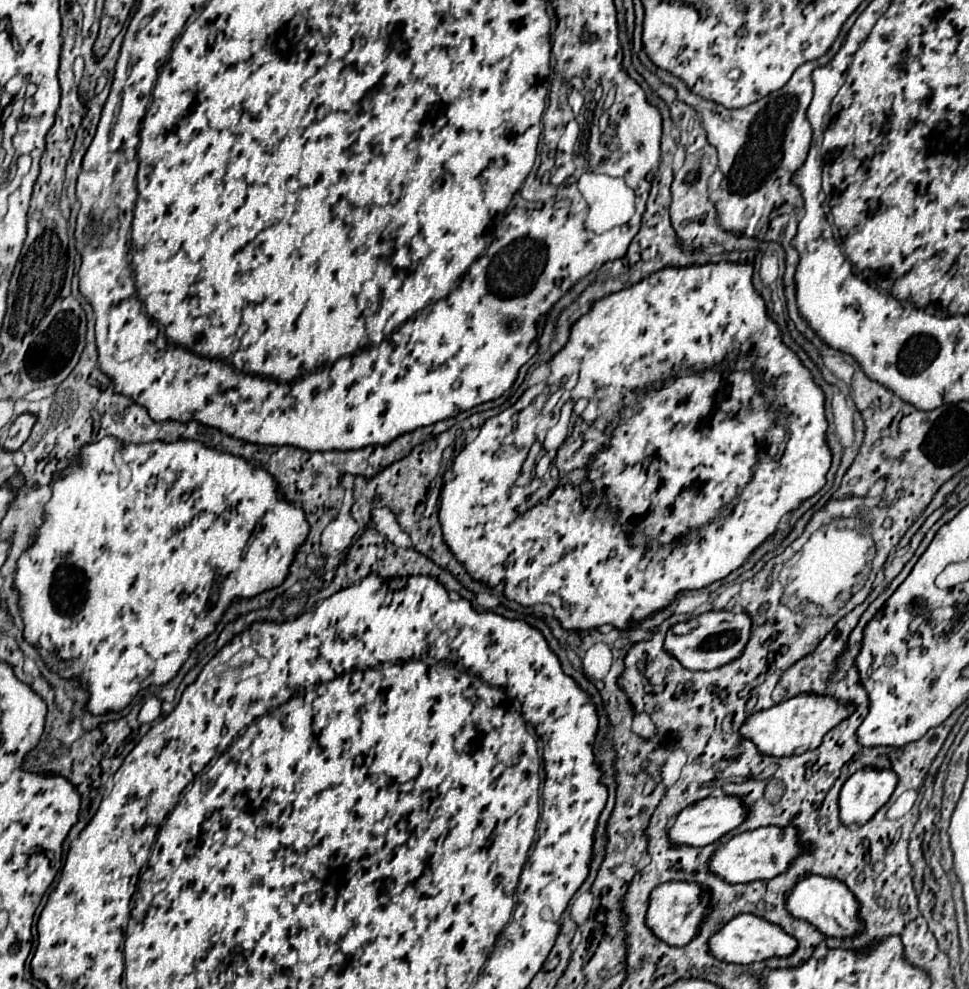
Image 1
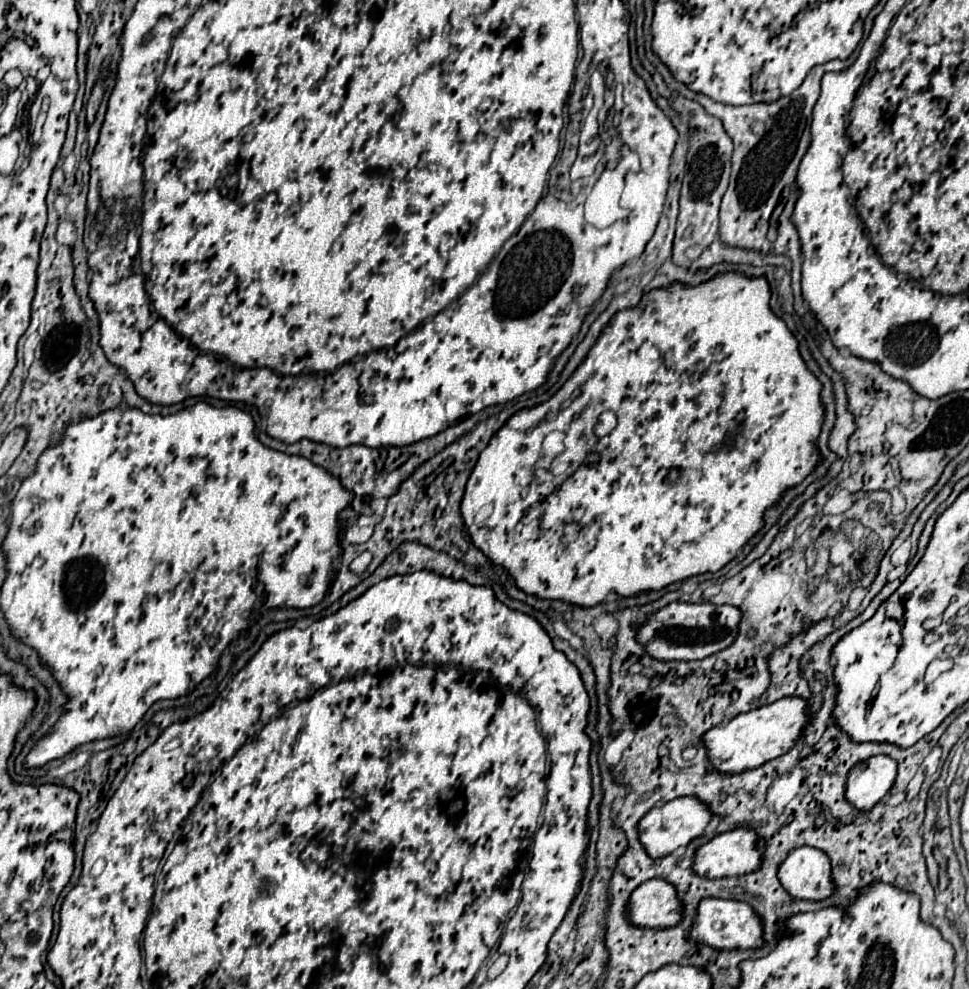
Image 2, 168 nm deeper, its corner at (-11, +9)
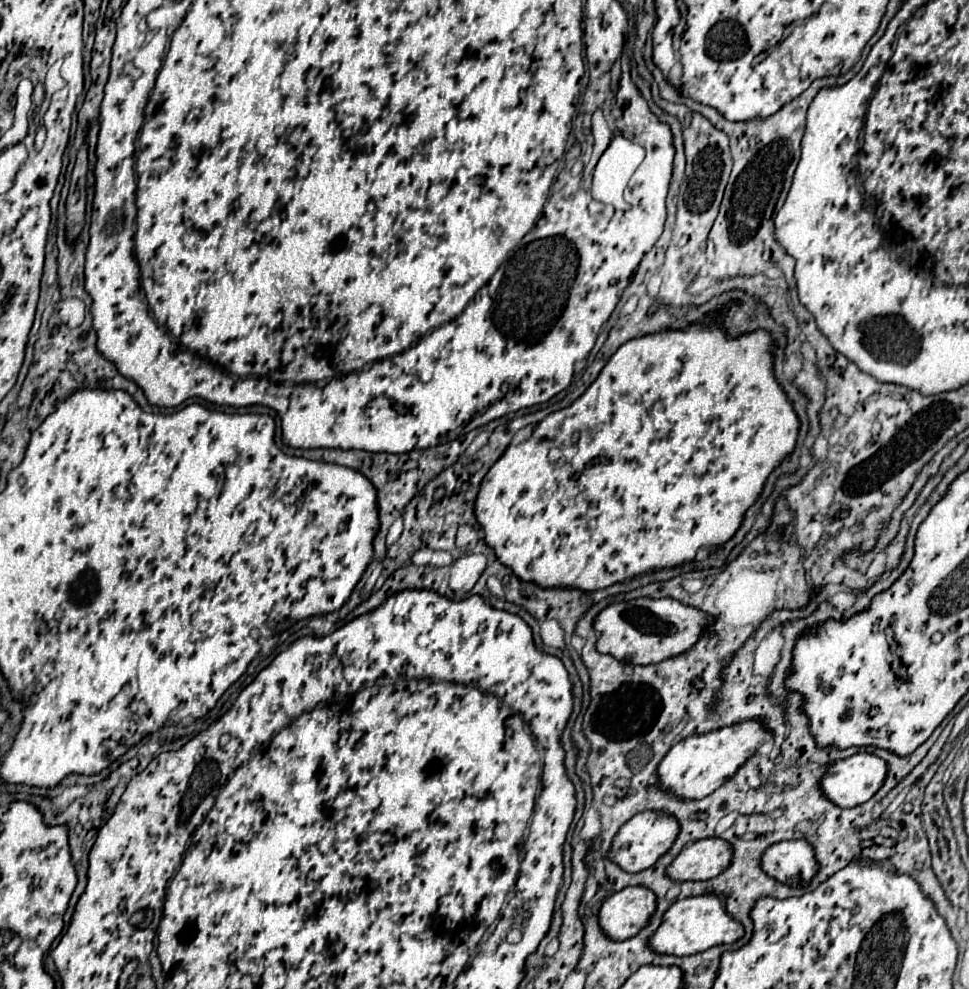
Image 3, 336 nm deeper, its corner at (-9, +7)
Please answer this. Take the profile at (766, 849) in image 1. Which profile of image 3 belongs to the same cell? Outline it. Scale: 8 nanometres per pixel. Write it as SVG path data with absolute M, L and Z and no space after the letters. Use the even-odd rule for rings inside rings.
M701 839L681 849L667 865L665 875L671 881L707 881L719 875L731 863L731 847L723 839Z

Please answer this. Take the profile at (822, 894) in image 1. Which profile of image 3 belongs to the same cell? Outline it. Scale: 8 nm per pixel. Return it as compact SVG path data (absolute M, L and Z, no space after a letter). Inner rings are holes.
M803 839L773 843L761 855L761 869L791 887L807 885L817 873L813 847Z

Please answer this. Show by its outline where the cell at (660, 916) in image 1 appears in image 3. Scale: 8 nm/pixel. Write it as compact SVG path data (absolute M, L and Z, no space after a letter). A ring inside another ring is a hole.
M625 887L623 891L617 891L615 895L609 895L601 909L599 909L599 927L601 931L613 939L613 941L625 941L639 933L641 927L645 927L655 911L655 895L645 887Z

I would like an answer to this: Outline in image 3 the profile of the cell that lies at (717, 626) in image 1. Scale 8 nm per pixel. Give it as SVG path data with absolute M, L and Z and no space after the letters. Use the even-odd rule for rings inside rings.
M631 599L631 601L619 601L609 607L605 607L599 615L593 619L593 629L599 633L597 639L597 651L603 655L611 655L623 663L633 665L651 665L665 661L673 655L685 653L689 647L693 647L703 633L713 623L713 619L689 605L683 605L675 599Z

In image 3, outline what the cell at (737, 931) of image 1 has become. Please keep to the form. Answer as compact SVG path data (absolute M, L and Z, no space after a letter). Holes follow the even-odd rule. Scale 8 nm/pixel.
M699 895L699 897L687 897L675 901L663 915L661 925L653 931L647 945L655 953L663 955L695 955L715 945L729 945L743 937L743 927L739 921L735 921L731 915L727 915L723 903L715 895Z

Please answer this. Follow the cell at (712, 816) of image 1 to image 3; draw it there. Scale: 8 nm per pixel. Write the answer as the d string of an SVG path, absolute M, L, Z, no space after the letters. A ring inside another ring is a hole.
M653 811L639 813L631 821L627 821L613 837L607 859L619 865L627 873L639 873L643 869L649 869L673 845L677 833L679 833L679 823L675 817L665 813L653 813Z

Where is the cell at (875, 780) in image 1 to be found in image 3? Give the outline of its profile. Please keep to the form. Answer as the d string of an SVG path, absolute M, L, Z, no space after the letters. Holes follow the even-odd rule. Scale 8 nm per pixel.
M857 753L847 759L839 759L833 765L829 763L823 779L819 781L819 787L823 791L823 797L829 799L831 803L835 803L839 807L857 807L857 805L869 801L879 791L885 777L887 777L887 765L883 759L879 759L877 755L871 755L871 753Z

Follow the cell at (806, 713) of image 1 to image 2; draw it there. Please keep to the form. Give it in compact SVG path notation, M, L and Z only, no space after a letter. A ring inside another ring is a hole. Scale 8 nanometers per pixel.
M783 697L769 705L741 713L723 725L713 727L703 735L703 741L707 745L713 769L725 773L741 773L747 769L755 769L779 755L785 755L797 743L797 737L805 733L805 725L811 723L813 715L809 713L805 699Z

